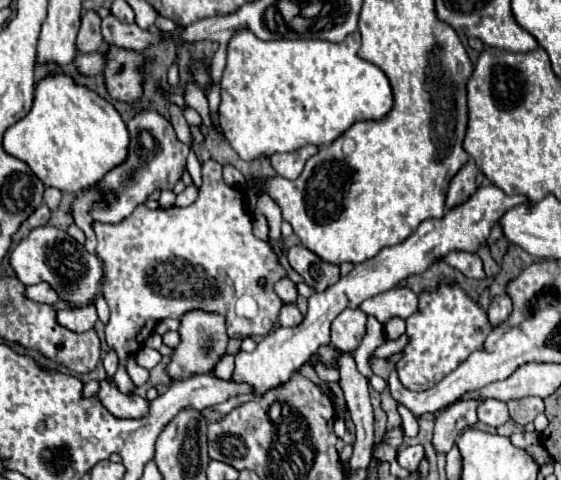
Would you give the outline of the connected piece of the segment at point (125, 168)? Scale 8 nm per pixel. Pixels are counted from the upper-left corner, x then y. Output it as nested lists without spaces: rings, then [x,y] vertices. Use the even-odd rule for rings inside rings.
[[[142,111],[138,113],[130,123],[130,147],[128,147],[128,159],[126,163],[114,167],[110,173],[106,173],[106,177],[94,185],[92,189],[80,193],[72,205],[72,215],[74,215],[74,223],[86,233],[86,243],[84,247],[94,253],[96,249],[96,237],[94,231],[90,227],[92,221],[102,221],[102,223],[118,223],[124,217],[128,217],[136,205],[144,203],[154,191],[170,191],[174,189],[174,185],[178,183],[178,179],[182,179],[184,171],[186,171],[186,157],[190,153],[190,147],[180,143],[170,121],[166,121],[160,113],[156,111]],[[148,131],[154,141],[156,141],[156,149],[150,155],[150,159],[142,157],[142,143],[140,143],[140,133]],[[108,195],[112,195],[108,201]]]

